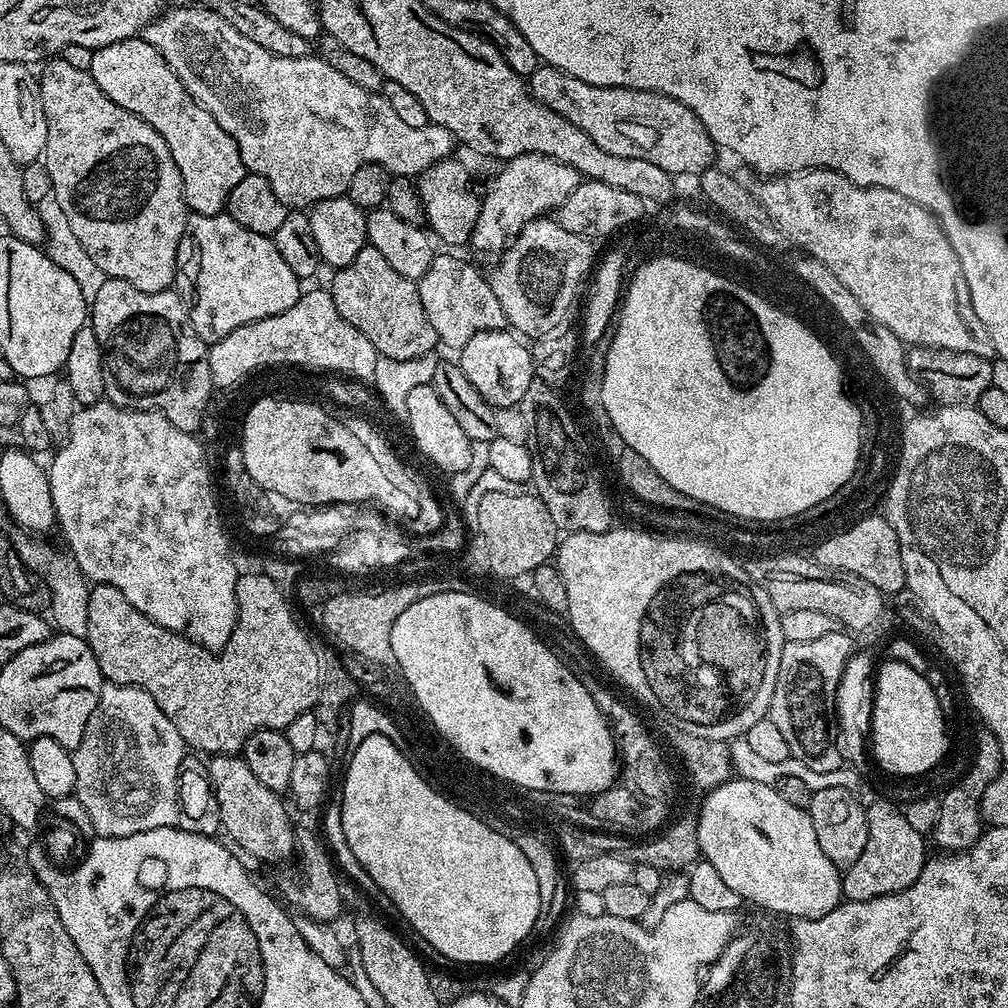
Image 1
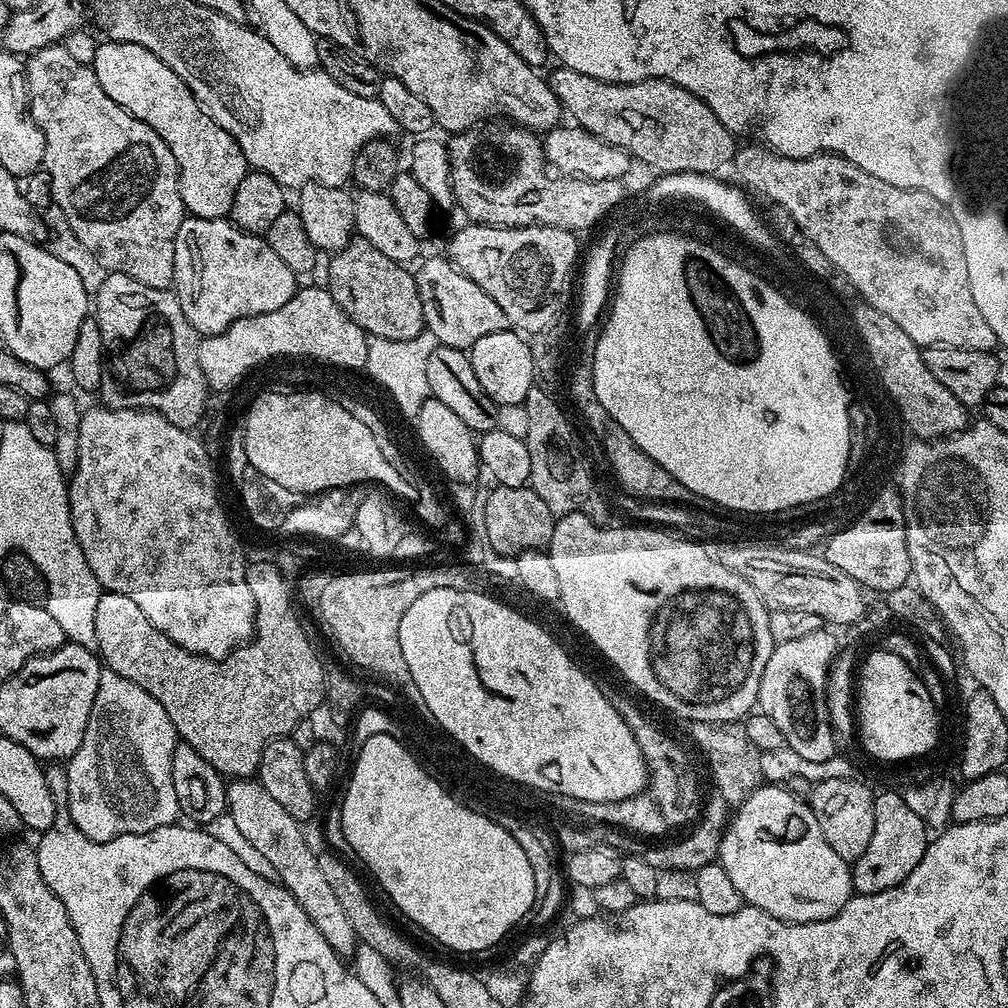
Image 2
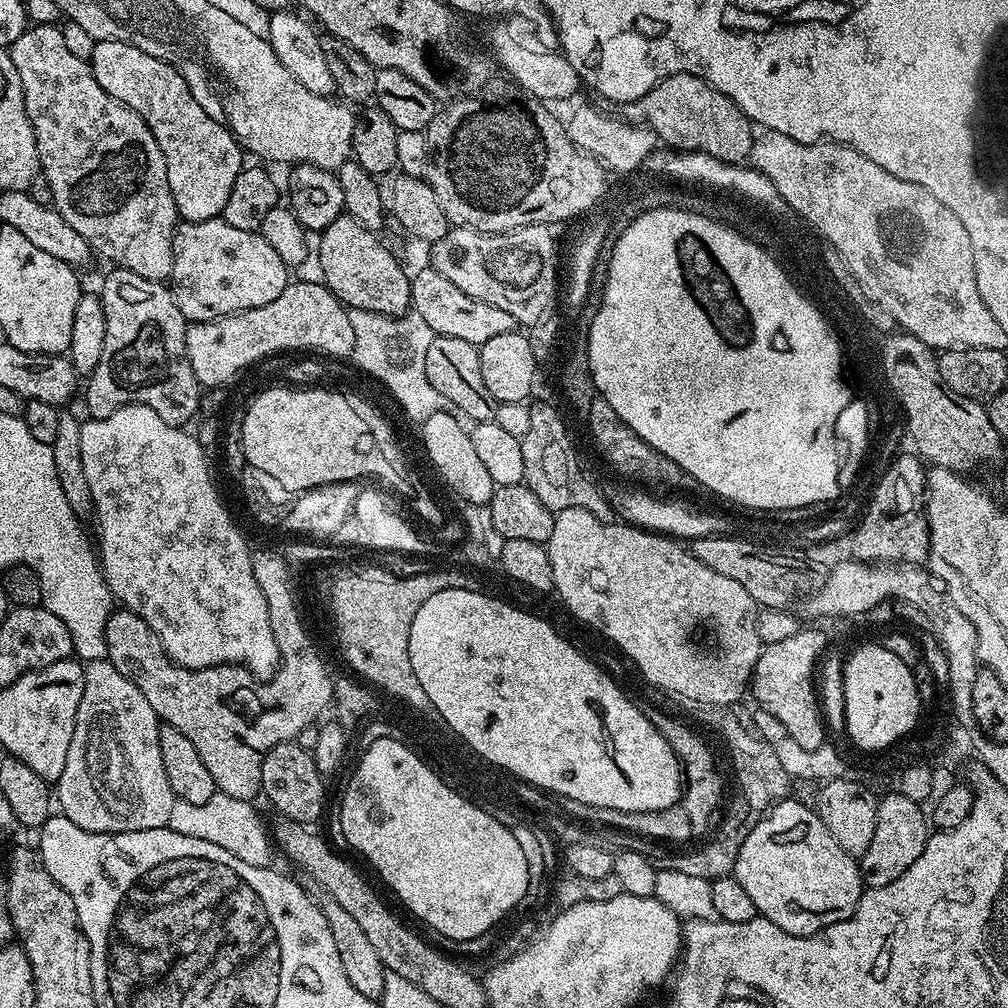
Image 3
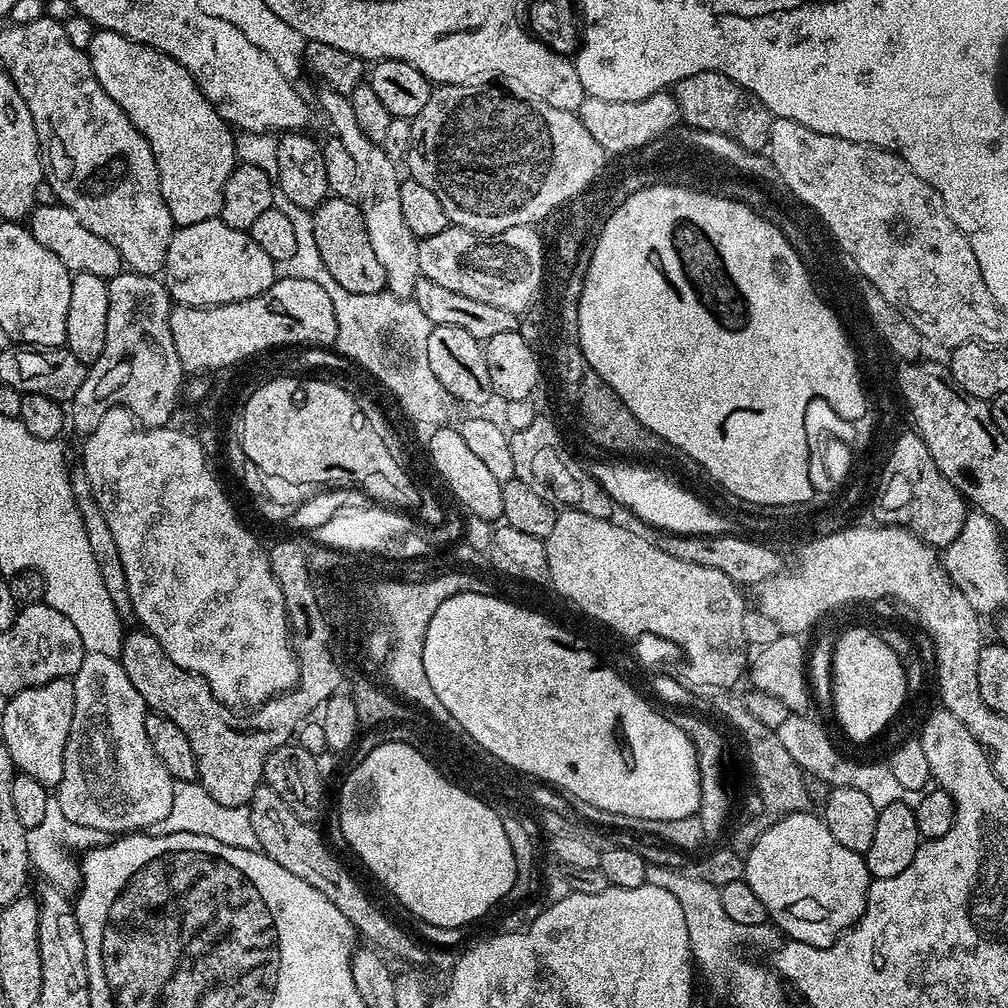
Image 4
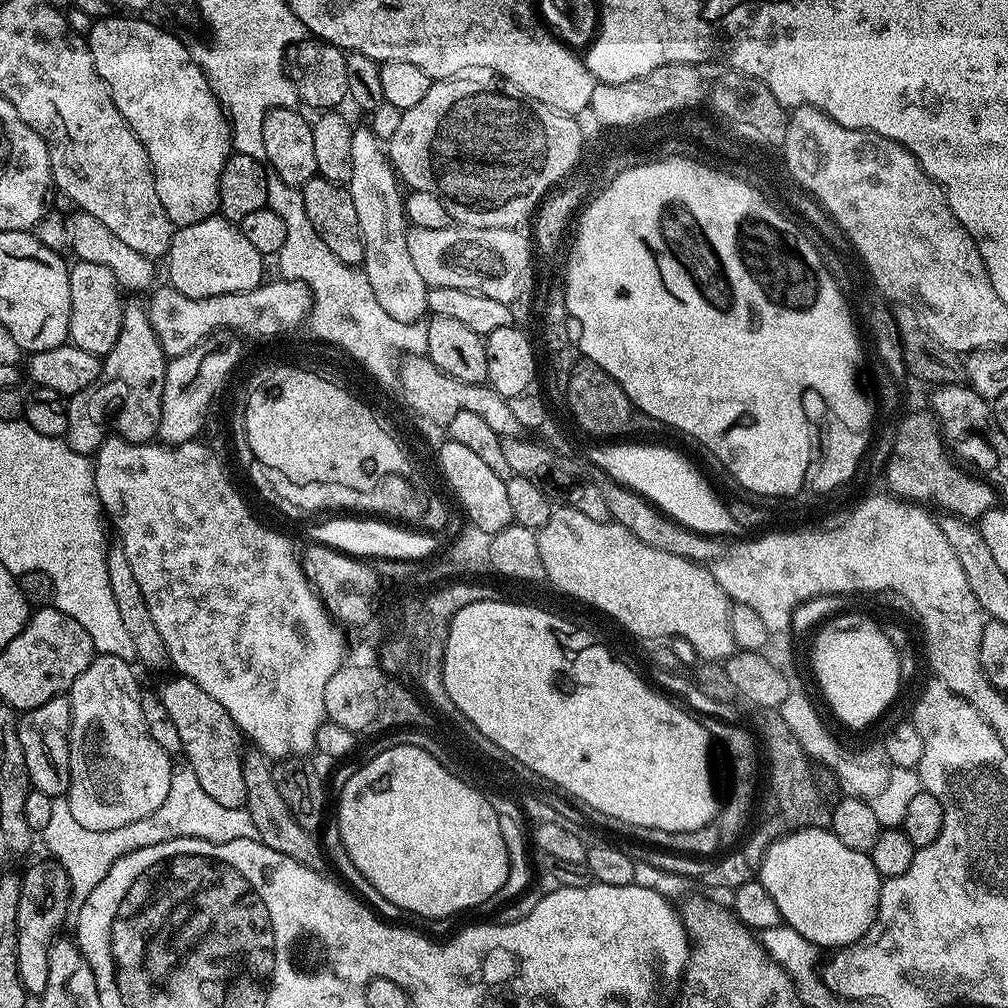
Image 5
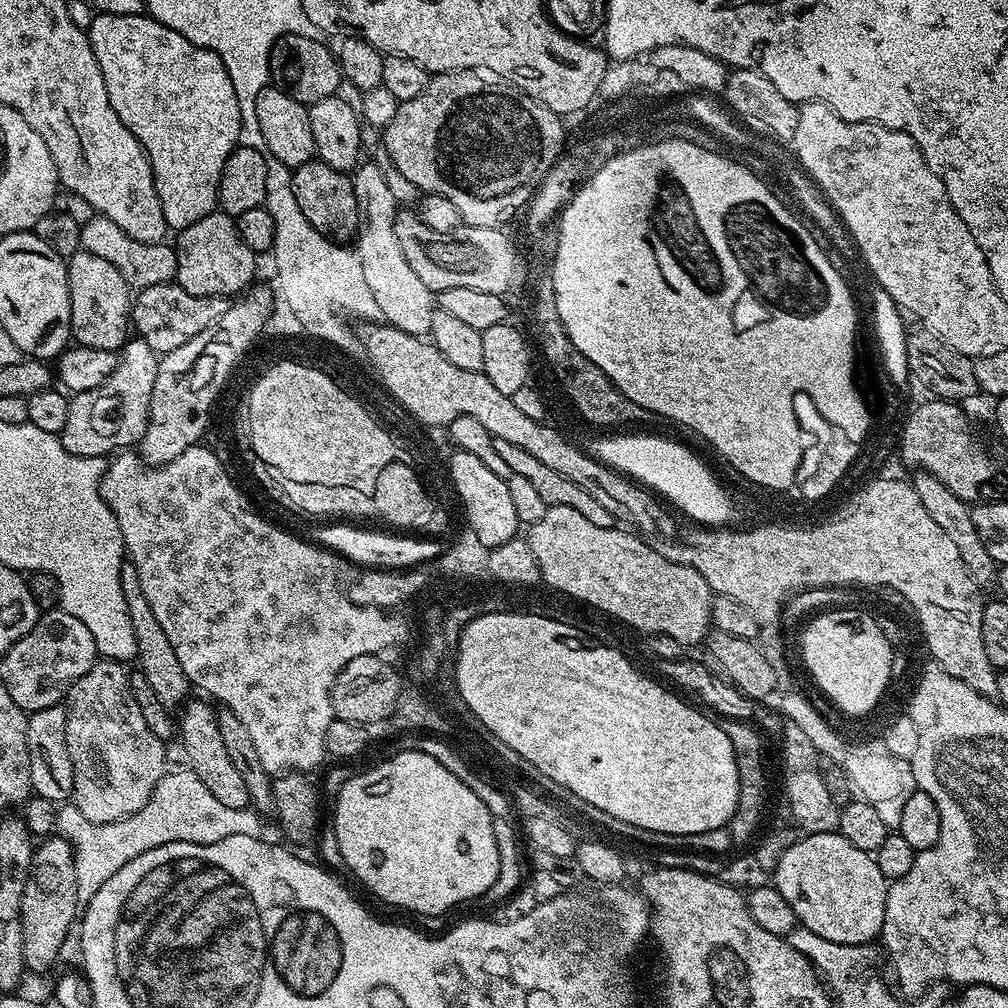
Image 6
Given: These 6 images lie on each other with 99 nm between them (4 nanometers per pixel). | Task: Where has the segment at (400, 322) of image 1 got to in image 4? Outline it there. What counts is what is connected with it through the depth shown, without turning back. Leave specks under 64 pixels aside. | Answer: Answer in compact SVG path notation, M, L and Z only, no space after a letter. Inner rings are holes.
M329 195L312 212L312 221L318 254L322 254L322 262L326 262L326 270L330 270L330 278L334 278L338 286L345 287L352 294L378 294L387 289L386 270L374 256L359 203Z

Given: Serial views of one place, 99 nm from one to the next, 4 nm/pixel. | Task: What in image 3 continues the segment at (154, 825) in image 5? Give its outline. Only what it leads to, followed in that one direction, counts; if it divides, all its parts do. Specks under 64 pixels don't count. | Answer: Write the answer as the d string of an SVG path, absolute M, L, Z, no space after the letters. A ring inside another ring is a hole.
M217 793L209 802L201 805L176 800L174 807L171 808L167 827L173 832L222 846L236 858L242 858L243 862L249 863L251 868L267 868L273 863L272 848L254 807L256 806L251 801L230 798L224 793Z

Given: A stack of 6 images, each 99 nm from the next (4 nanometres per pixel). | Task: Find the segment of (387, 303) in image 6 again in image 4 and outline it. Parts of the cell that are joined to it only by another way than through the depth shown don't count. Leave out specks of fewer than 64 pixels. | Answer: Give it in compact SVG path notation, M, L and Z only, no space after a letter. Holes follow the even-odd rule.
M321 87L319 91L318 102L335 131L333 132L335 139L340 140L342 146L346 146L346 150L353 155L355 165L359 170L361 187L358 203L366 222L374 256L386 270L387 291L400 299L409 299L421 276L418 266L419 241L410 233L409 226L403 221L402 205L399 204L401 177L396 170L397 163L385 154L381 145L369 140L359 129L349 97L338 94L333 88Z

